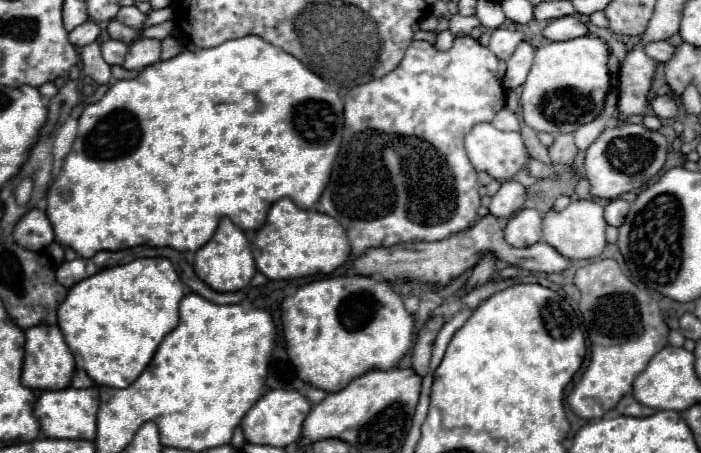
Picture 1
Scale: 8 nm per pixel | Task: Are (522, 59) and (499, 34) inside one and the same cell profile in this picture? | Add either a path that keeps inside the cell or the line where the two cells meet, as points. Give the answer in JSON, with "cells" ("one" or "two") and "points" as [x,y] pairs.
{"cells":"two","points":[[507,62],[507,60],[510,59],[510,57],[514,54],[516,47],[523,40]]}

